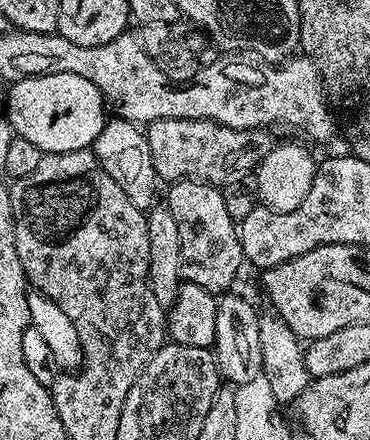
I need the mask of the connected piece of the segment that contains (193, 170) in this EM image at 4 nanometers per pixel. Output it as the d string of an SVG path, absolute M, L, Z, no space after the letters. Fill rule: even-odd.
M158 119L147 126L146 136L150 143L150 159L154 159L154 171L161 182L204 181L207 185L225 187L251 174L274 146L273 134L255 129L235 129L206 119Z

